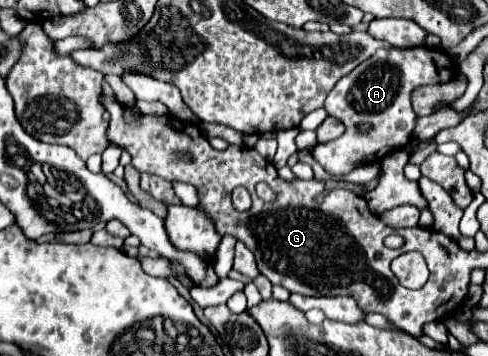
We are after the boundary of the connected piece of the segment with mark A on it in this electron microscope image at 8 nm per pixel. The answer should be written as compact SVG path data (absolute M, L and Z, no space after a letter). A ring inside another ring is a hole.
M414 47L414 49L380 49L368 63L360 63L354 71L342 77L328 93L324 109L330 117L344 123L346 131L330 143L322 143L312 151L312 157L336 175L350 173L352 169L380 161L392 149L402 149L412 135L416 115L412 111L410 93L414 87L444 83L454 77L454 63L442 49ZM368 123L370 131L362 133L358 125Z

